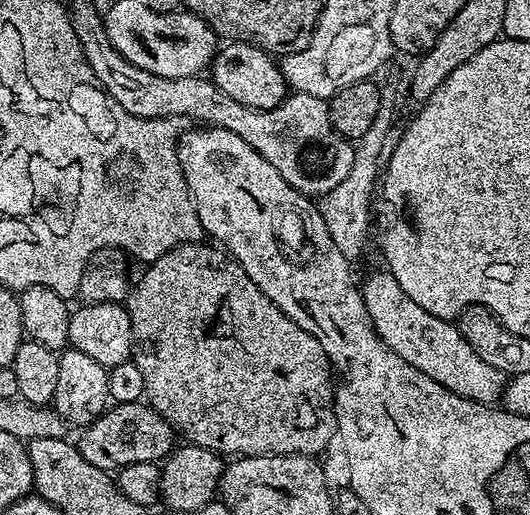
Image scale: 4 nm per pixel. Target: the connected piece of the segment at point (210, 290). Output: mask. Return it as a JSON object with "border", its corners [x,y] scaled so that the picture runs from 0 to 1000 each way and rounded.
{"border":[[[387,466],[347,470],[317,485],[308,497],[272,518],[274,534],[249,550],[240,581],[240,600],[247,614],[251,647],[251,685],[247,701],[262,715],[274,748],[272,779],[306,806],[351,860],[406,874],[425,885],[475,885],[479,882],[581,882],[604,883],[604,874],[621,866],[636,843],[636,802],[628,790],[632,728],[621,709],[617,683],[602,670],[602,660],[587,645],[572,645],[564,629],[551,625],[523,592],[458,528],[458,520],[423,483]]]}

